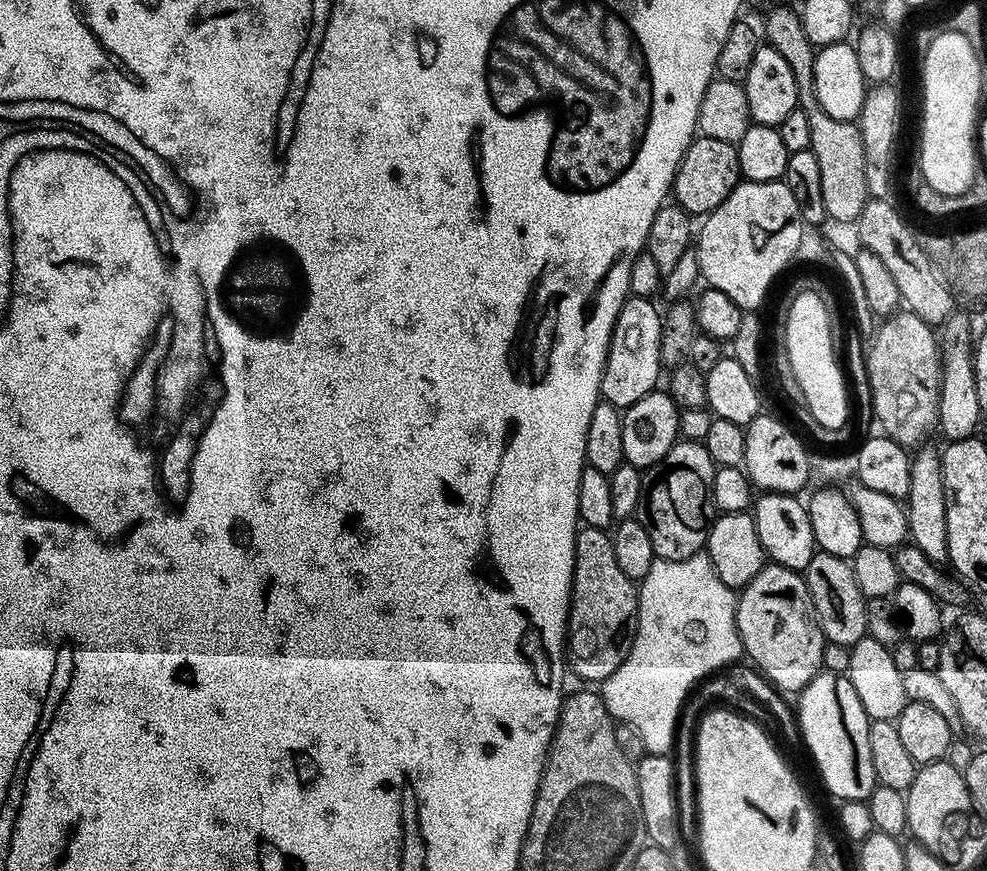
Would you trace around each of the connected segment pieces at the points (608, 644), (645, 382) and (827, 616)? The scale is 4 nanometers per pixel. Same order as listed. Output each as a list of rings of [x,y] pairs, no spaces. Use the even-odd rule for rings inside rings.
[[[581,527],[576,533],[572,603],[568,605],[566,664],[571,675],[597,682],[608,680],[632,648],[639,614],[637,585],[618,567],[611,535],[603,528]]]
[[[630,296],[625,300],[615,328],[612,331],[611,344],[608,347],[607,364],[600,380],[601,397],[617,408],[629,408],[646,394],[655,391],[660,372],[661,334],[663,315],[647,297]]]
[[[818,550],[810,558],[810,566],[804,569],[802,575],[827,643],[841,644],[851,649],[852,645],[868,636],[869,601],[862,594],[858,578],[854,578],[852,565],[845,557]]]

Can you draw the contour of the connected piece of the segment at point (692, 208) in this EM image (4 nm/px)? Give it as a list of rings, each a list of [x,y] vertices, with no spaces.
[[[697,135],[678,166],[671,195],[675,203],[685,212],[700,218],[713,212],[735,190],[741,180],[736,145],[730,142],[718,142],[718,138]]]

